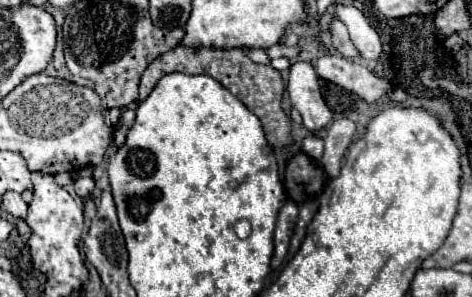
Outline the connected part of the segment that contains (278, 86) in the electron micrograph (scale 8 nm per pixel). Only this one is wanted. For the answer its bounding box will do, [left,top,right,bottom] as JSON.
[139,46,291,146]

